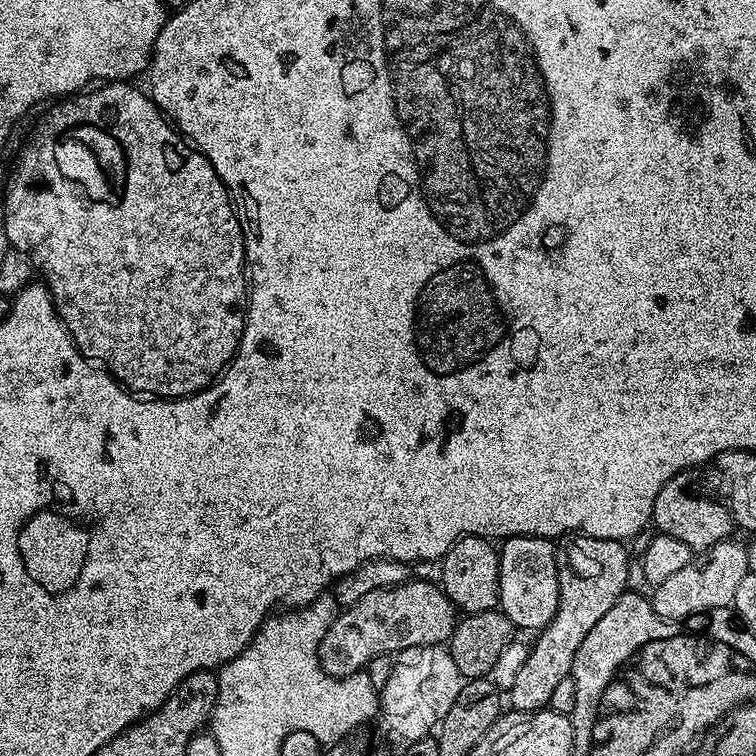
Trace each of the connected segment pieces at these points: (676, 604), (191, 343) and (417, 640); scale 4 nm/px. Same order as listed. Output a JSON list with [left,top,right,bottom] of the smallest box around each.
[[650,538,748,622],[2,82,246,398],[320,578,458,678]]

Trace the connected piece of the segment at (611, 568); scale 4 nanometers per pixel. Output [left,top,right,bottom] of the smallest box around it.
[506,534,629,712]

